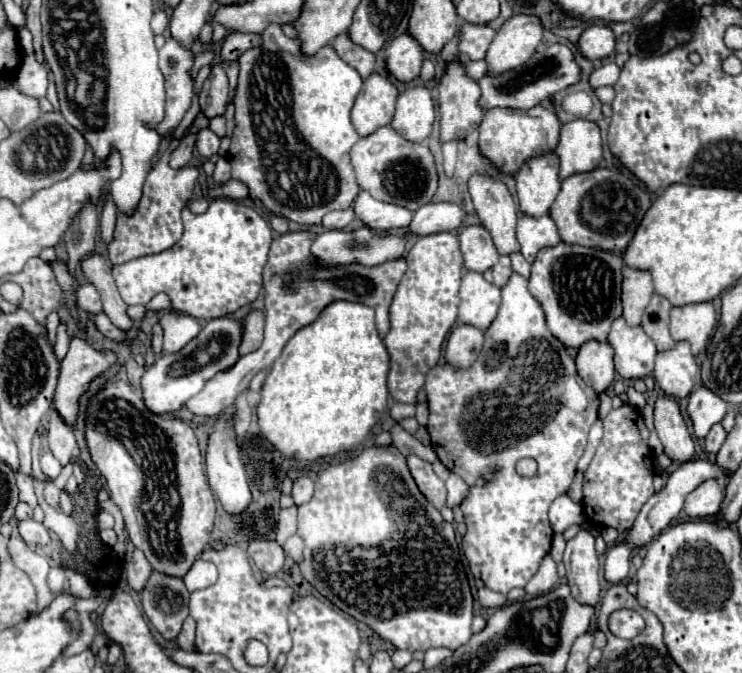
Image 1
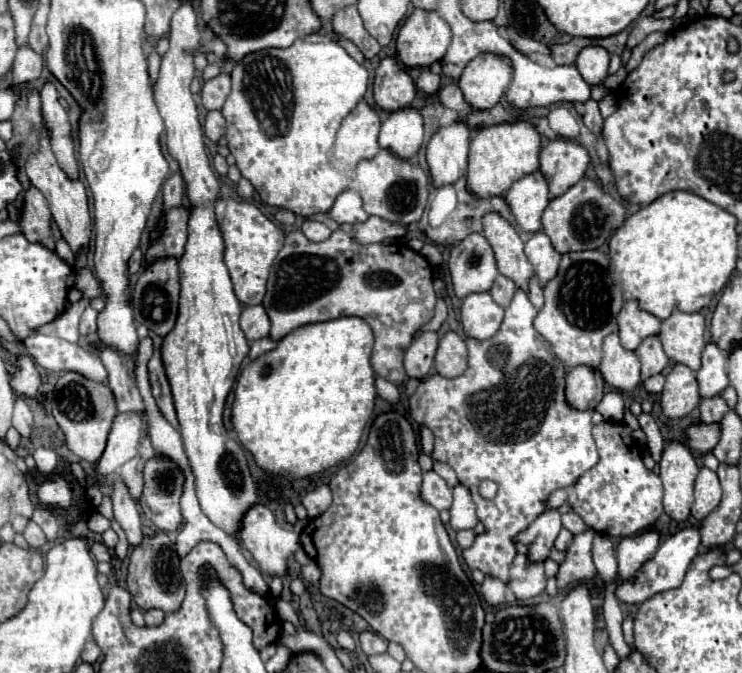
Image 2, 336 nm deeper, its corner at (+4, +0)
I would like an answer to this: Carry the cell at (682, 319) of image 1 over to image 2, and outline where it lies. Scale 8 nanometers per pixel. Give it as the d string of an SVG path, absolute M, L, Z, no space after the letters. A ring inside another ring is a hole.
M672 312L670 318L662 322L660 340L664 346L666 356L676 362L684 364L690 370L700 370L700 354L706 346L704 340L706 322L700 314L686 314L686 312Z

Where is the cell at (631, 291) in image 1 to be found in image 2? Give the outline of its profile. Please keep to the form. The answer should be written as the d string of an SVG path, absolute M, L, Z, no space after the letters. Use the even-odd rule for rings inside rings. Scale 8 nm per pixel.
M630 300L622 306L618 314L620 342L626 350L636 350L640 342L648 336L660 334L660 320L638 308L636 300Z

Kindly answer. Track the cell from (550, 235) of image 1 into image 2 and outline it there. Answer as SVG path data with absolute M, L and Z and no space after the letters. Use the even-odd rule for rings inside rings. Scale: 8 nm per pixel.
M536 232L526 242L524 250L526 250L526 256L536 270L536 278L540 280L540 286L546 286L558 272L560 254L554 250L550 238L544 232Z

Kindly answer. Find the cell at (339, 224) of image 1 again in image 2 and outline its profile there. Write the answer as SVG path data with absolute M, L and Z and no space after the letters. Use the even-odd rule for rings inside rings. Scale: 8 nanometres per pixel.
M306 220L306 222L302 224L302 234L304 234L308 240L312 240L312 242L322 242L322 240L326 240L326 238L332 234L332 230L330 230L326 224L322 224L322 222Z

